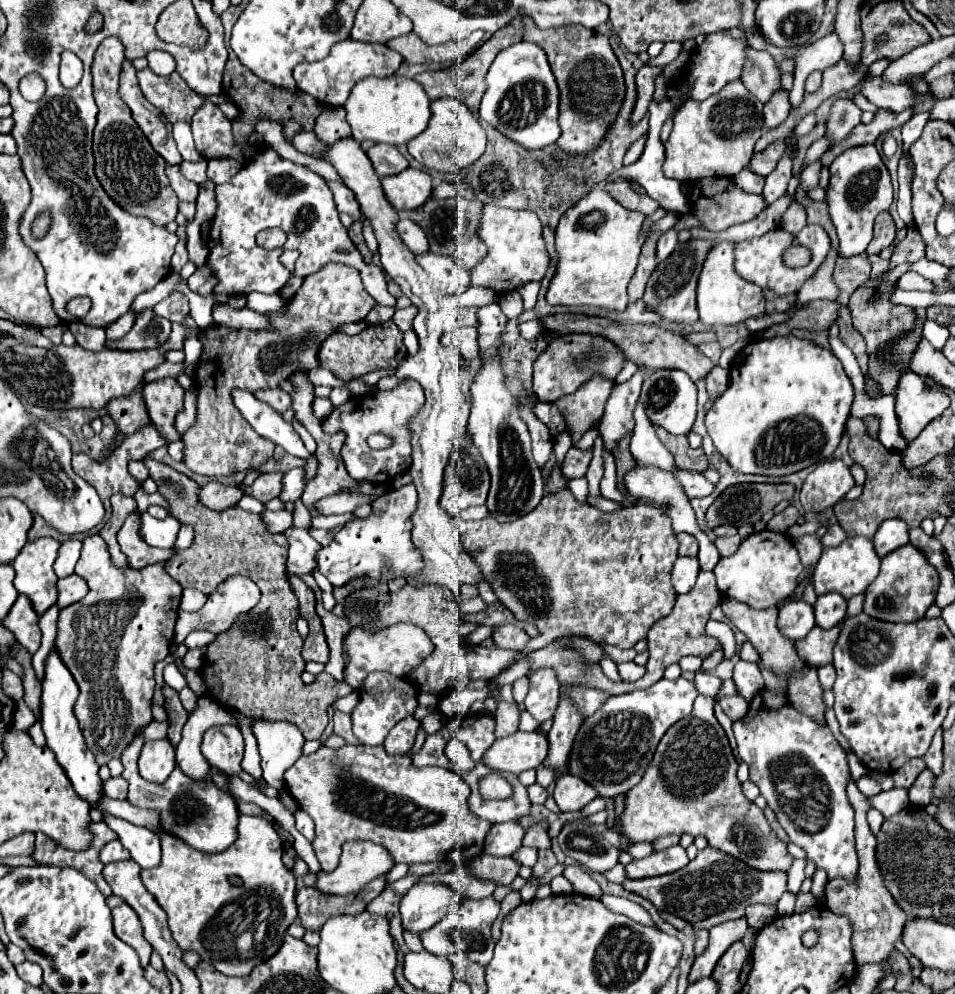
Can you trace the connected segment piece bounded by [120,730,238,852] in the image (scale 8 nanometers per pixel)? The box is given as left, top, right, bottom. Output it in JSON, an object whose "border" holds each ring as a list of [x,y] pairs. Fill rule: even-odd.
{"border":[[[142,730],[136,734],[136,740],[130,742],[130,746],[120,756],[124,772],[122,778],[130,784],[128,790],[128,802],[140,808],[156,808],[162,814],[162,828],[170,834],[182,838],[186,844],[190,844],[196,850],[202,852],[222,852],[226,846],[230,846],[236,840],[236,820],[238,820],[238,808],[232,796],[218,790],[212,782],[196,782],[188,778],[184,772],[174,768],[174,774],[164,784],[152,784],[144,780],[138,774],[136,760],[140,756],[140,746],[144,746],[144,734]]]}

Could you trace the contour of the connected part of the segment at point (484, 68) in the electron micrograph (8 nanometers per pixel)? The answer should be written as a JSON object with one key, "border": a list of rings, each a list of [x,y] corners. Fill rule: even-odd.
{"border":[[[520,18],[512,20],[510,26],[504,26],[502,30],[498,30],[488,42],[484,42],[472,56],[468,56],[460,66],[450,66],[446,70],[438,70],[438,72],[424,72],[424,74],[418,74],[414,80],[424,88],[424,92],[430,96],[430,100],[436,100],[436,98],[444,98],[444,96],[450,96],[450,98],[456,98],[460,102],[464,102],[472,112],[478,110],[480,106],[480,100],[484,96],[484,90],[486,90],[486,82],[484,82],[484,76],[492,64],[492,60],[496,58],[496,54],[516,42],[520,42],[524,36],[524,22]]]}

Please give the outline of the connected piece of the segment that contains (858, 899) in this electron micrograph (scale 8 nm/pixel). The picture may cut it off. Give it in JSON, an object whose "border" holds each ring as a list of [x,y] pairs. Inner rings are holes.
{"border":[[[854,780],[848,782],[846,790],[848,790],[848,800],[856,812],[856,854],[858,854],[860,866],[858,866],[856,882],[844,882],[842,878],[830,880],[830,884],[826,888],[826,906],[834,914],[848,916],[852,920],[852,926],[854,926],[852,950],[854,950],[856,962],[858,964],[882,964],[888,960],[896,942],[900,940],[902,928],[906,924],[906,914],[896,904],[896,900],[892,898],[888,888],[884,886],[884,878],[882,878],[882,872],[876,862],[876,838],[872,836],[868,822],[866,822],[866,814],[872,808],[872,804],[856,788]]]}

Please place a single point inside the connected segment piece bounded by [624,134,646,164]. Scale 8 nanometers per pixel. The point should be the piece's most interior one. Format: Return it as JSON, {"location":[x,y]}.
{"location":[635,150]}

